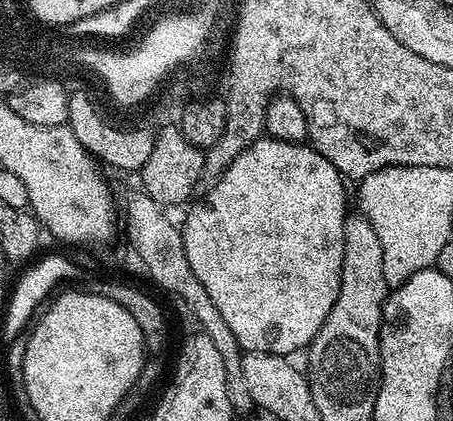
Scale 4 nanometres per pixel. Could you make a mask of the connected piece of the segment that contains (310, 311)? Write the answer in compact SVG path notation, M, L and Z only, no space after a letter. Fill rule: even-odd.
M262 135L255 144L249 145L229 164L225 174L202 196L205 197L202 201L194 200L188 206L188 209L190 208L189 214L185 217L185 223L183 222L180 226L187 260L191 263L191 269L195 271L196 278L200 283L203 283L207 294L211 295L212 302L226 319L228 327L231 327L231 331L237 336L242 350L251 353L293 355L296 349L304 350L323 327L323 323L339 295L339 287L341 286L343 227L347 216L344 184L346 185L346 182L339 170L312 145L295 141L280 141L274 137Z

